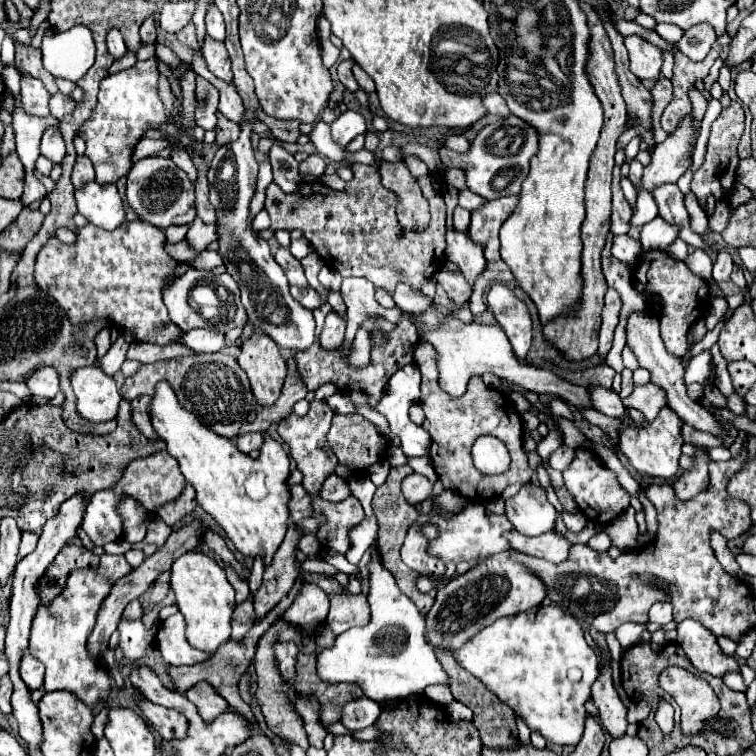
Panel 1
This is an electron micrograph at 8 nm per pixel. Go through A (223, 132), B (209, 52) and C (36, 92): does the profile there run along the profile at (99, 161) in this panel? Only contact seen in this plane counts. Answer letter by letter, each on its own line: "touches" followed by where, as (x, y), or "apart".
A: apart
B: apart
C: apart

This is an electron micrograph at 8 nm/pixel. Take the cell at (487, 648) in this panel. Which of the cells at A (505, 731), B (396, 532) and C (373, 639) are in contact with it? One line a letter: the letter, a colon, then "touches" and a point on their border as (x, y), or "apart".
A: touches (483, 684)
B: apart
C: apart

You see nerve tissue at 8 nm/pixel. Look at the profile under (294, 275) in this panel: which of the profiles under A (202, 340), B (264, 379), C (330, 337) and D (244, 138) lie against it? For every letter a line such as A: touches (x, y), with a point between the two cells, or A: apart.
A: apart
B: apart
C: apart
D: touches (282, 270)

